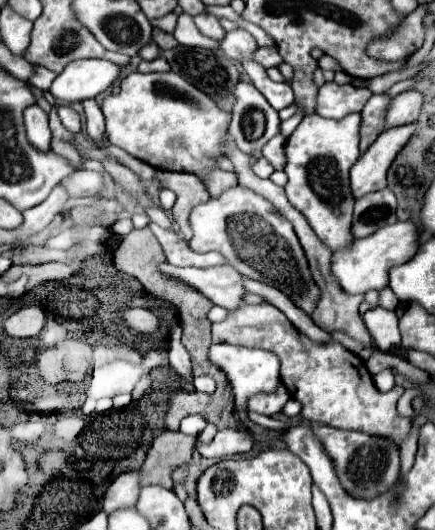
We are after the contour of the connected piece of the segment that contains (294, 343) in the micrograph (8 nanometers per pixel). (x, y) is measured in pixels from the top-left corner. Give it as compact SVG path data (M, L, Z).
M261 302L257 306L239 306L237 310L229 310L227 318L223 322L213 322L211 324L211 332L213 332L213 342L225 342L225 344L235 344L235 346L247 346L247 348L261 348L261 350L269 350L273 354L277 354L279 362L281 362L281 382L287 388L287 392L299 400L303 404L301 416L309 422L319 422L319 424L327 424L339 430L357 430L357 432L365 432L371 436L379 436L379 438L387 438L389 442L393 442L395 446L399 446L409 434L411 434L411 420L401 418L397 414L397 400L403 394L403 386L395 386L389 392L379 392L373 386L373 378L365 368L365 362L355 356L353 352L345 350L341 344L333 344L333 346L317 346L317 342L309 342L309 338L305 338L287 318L285 314L281 314L281 310L277 310L275 306Z

